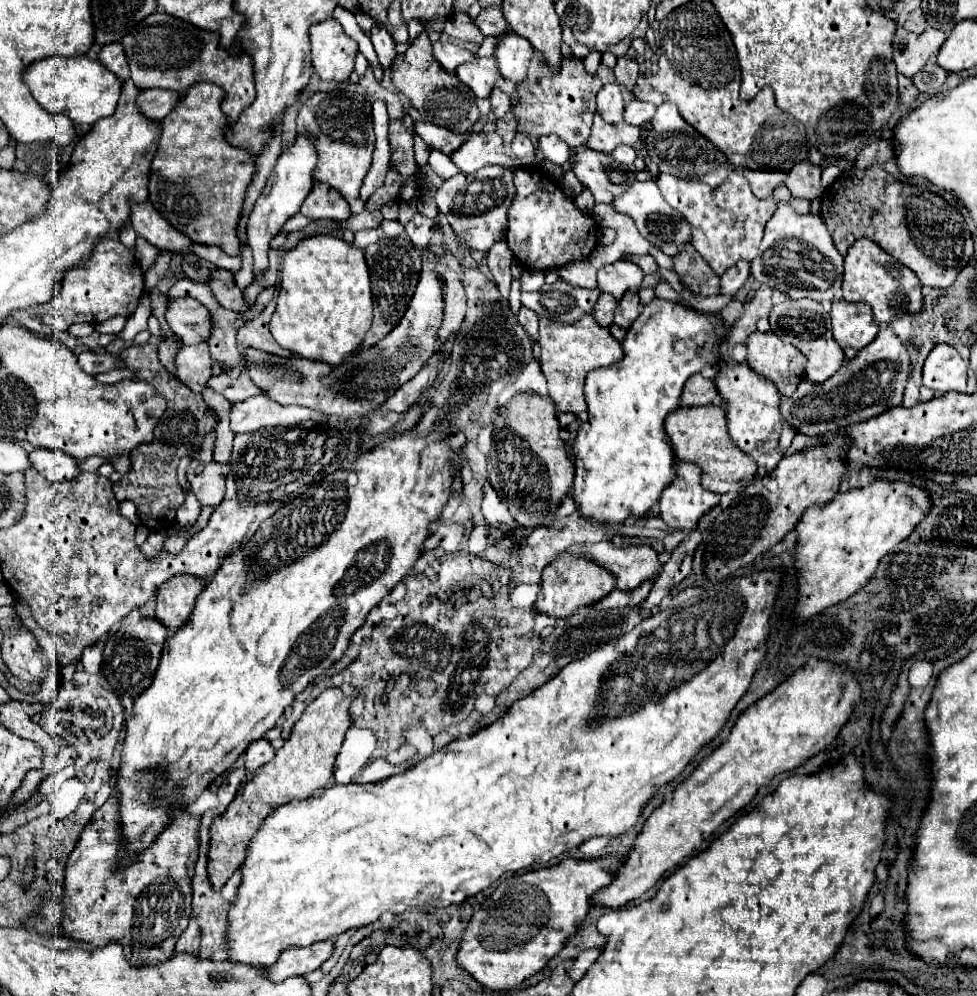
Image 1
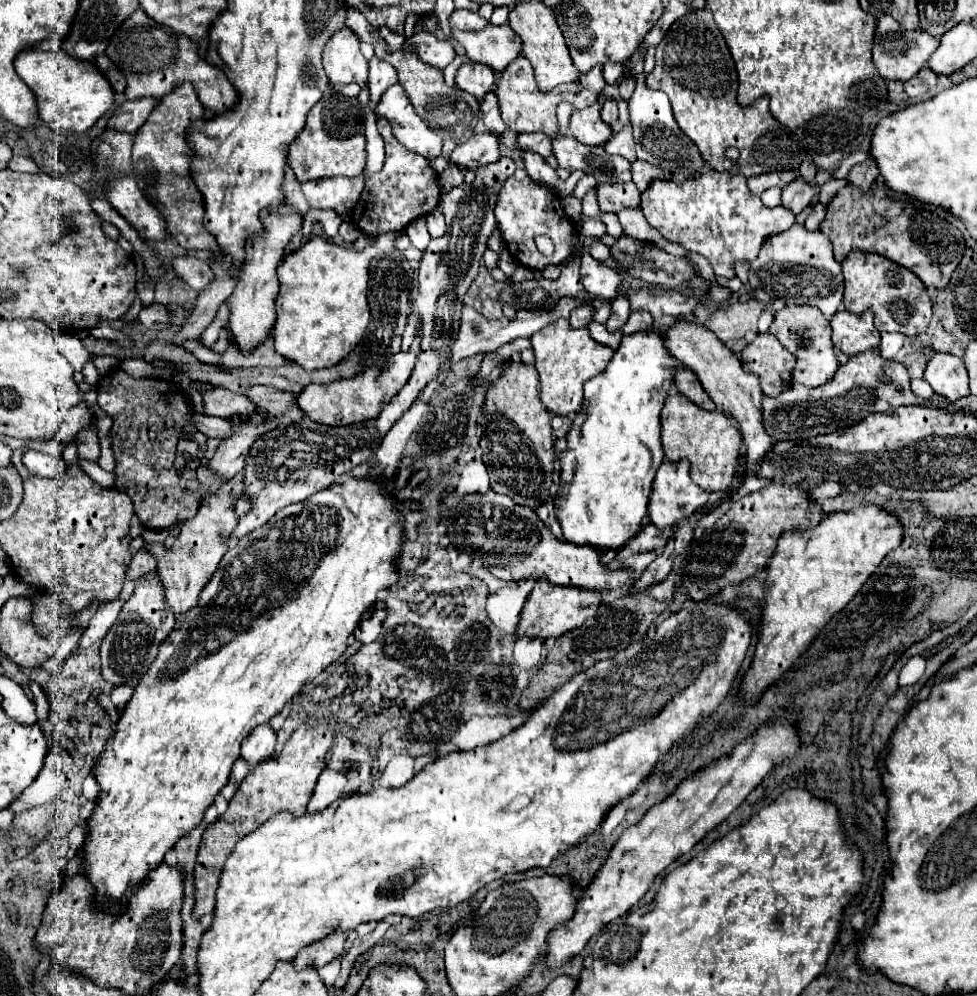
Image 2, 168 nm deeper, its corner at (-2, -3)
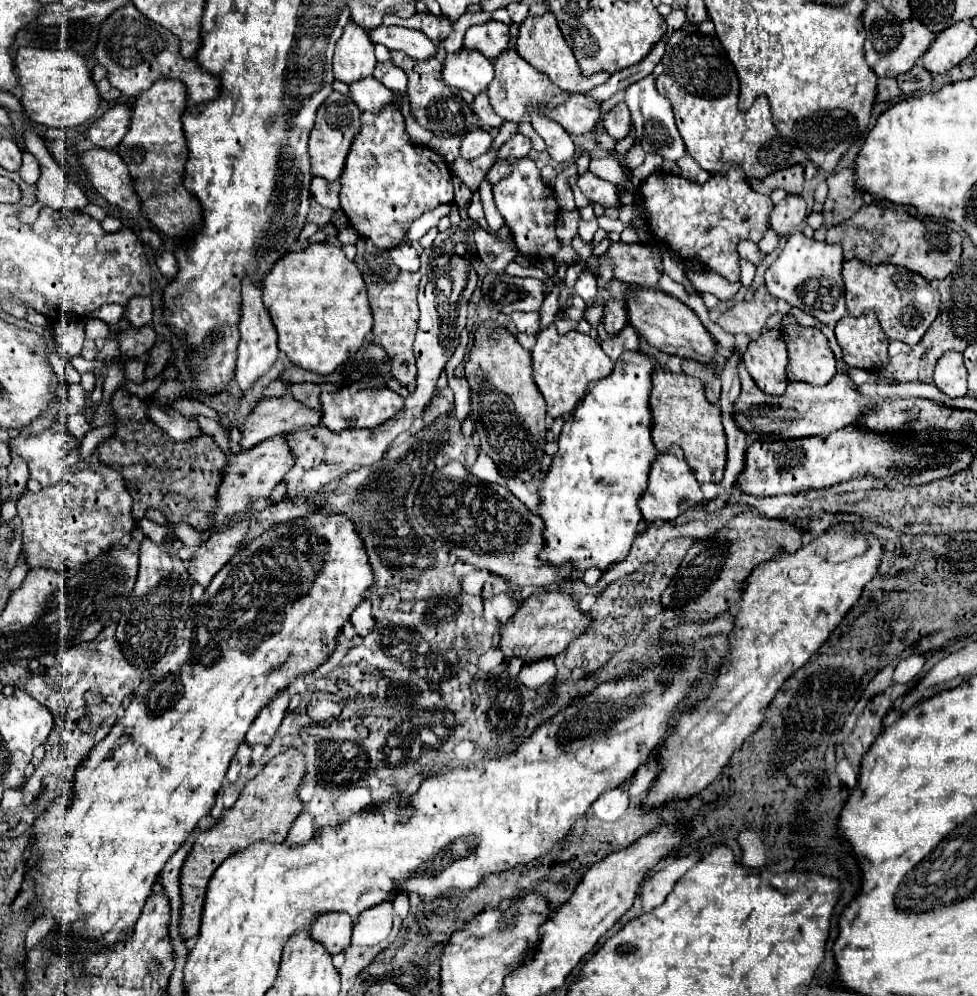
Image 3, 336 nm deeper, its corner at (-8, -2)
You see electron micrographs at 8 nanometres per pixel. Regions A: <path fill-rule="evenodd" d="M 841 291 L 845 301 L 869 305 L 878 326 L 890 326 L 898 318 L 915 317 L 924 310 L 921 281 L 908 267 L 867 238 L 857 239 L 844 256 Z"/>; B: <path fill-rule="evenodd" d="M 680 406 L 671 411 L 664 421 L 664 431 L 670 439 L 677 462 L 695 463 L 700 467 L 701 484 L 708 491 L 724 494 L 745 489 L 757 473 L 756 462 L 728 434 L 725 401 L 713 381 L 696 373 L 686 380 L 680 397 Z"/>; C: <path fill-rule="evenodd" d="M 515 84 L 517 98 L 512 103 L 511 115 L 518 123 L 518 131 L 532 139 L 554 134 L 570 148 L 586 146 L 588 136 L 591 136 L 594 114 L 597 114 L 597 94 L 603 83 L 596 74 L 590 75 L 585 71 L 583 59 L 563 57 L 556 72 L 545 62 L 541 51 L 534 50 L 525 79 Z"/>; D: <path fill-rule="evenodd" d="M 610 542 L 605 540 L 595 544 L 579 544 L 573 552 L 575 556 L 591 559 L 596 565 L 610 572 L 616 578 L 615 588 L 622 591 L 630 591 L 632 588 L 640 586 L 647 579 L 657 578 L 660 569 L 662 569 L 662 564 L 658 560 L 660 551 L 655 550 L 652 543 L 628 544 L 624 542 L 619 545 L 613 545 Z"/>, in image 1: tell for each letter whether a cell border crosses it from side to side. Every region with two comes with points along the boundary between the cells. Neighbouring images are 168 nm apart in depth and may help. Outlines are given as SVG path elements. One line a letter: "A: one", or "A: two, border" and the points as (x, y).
A: one
B: two, border (681, 407), (714, 404), (724, 408)
C: one
D: one

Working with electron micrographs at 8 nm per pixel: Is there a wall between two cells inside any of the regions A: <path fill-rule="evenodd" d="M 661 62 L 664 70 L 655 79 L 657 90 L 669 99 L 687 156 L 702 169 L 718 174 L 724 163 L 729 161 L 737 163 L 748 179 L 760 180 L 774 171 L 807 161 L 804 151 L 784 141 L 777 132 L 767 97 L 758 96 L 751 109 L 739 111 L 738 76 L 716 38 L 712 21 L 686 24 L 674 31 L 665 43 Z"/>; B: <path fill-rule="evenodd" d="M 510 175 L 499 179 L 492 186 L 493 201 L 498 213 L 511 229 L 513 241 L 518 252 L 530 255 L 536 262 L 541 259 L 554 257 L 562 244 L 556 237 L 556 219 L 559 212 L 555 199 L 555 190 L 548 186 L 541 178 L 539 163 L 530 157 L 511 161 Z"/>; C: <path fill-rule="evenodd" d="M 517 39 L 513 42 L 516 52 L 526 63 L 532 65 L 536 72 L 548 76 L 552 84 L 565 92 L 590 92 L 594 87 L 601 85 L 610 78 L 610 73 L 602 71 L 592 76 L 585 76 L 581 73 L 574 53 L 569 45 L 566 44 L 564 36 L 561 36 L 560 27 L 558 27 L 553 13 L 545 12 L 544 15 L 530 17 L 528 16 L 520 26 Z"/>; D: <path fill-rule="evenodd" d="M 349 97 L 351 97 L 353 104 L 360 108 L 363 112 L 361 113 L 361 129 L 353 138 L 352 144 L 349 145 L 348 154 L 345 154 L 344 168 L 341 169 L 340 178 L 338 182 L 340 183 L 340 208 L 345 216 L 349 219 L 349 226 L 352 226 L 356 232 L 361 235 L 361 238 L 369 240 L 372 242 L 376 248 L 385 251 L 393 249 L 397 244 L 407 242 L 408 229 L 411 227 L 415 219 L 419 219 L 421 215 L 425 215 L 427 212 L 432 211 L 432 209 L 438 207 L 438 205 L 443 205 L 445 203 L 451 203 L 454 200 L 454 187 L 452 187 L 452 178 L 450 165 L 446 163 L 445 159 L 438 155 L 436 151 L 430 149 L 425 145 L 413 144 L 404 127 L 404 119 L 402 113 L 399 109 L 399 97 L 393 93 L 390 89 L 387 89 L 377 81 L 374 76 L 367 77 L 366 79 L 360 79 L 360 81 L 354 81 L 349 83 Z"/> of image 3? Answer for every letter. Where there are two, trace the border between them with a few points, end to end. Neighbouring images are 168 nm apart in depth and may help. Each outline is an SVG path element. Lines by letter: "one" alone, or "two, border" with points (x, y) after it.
A: one
B: one
C: one
D: two, border (398, 106), (387, 103), (378, 111), (363, 112)

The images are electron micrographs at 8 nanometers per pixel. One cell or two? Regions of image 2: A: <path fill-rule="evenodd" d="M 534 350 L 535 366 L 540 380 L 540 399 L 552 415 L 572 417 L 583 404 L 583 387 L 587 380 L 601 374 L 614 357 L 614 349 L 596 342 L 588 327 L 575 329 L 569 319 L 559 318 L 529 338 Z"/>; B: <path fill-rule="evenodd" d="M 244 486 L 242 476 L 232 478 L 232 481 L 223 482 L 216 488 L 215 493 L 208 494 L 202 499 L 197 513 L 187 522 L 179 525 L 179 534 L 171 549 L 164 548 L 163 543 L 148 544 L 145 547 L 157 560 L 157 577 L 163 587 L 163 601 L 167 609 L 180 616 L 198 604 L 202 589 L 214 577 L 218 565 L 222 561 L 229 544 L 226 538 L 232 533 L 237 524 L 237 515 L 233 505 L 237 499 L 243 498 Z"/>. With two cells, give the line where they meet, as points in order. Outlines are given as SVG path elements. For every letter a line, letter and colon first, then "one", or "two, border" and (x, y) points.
A: one
B: one

